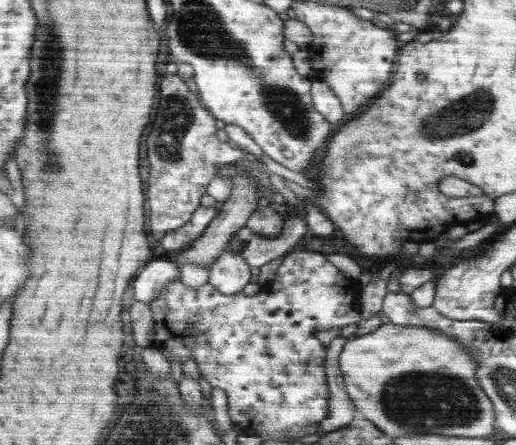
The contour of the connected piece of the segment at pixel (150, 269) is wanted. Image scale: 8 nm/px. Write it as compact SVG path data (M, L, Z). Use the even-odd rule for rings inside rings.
M152 257L133 282L135 300L151 304L151 301L155 301L155 297L161 293L161 289L165 289L173 279L180 276L179 271L175 261L163 258L153 260Z

